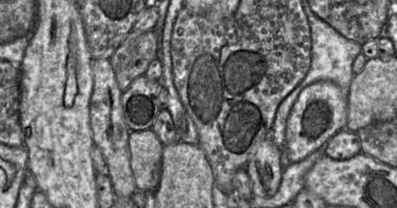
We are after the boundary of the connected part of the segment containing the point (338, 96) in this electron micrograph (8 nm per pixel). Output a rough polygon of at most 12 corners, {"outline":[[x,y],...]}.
{"outline":[[335,83],[306,86],[284,147],[302,161],[346,129],[348,98]]}

